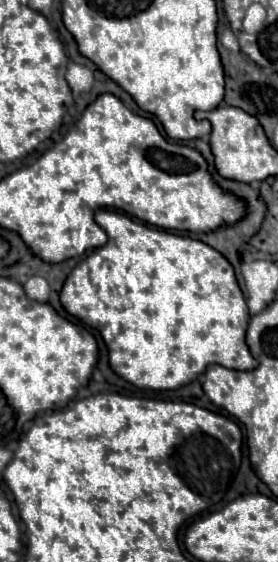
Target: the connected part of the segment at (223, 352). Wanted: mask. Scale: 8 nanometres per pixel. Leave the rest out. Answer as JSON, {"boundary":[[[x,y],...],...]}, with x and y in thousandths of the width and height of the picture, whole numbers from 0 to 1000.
{"boundary":[[[363,370],[338,377],[338,391],[345,399],[388,416],[388,431],[360,441],[345,441],[331,452],[317,452],[237,495],[230,512],[216,520],[216,537],[230,544],[230,552],[266,562],[273,569],[331,580],[338,587],[360,591],[381,619],[388,619],[388,641],[396,641],[396,655],[446,676],[460,676],[468,683],[496,687],[496,690],[540,690],[540,694],[633,694],[676,680],[691,680],[712,665],[727,665],[741,658],[741,651],[755,648],[791,648],[806,655],[835,655],[835,658],[914,658],[928,651],[928,644],[906,637],[892,616],[885,616],[885,580],[892,580],[892,544],[878,534],[878,523],[856,509],[849,488],[827,473],[827,466],[777,448],[770,441],[755,441],[748,434],[676,423],[676,420],[633,418],[561,404],[532,402],[525,399],[496,399],[489,391],[475,391],[468,384],[439,381],[410,372]]]}

